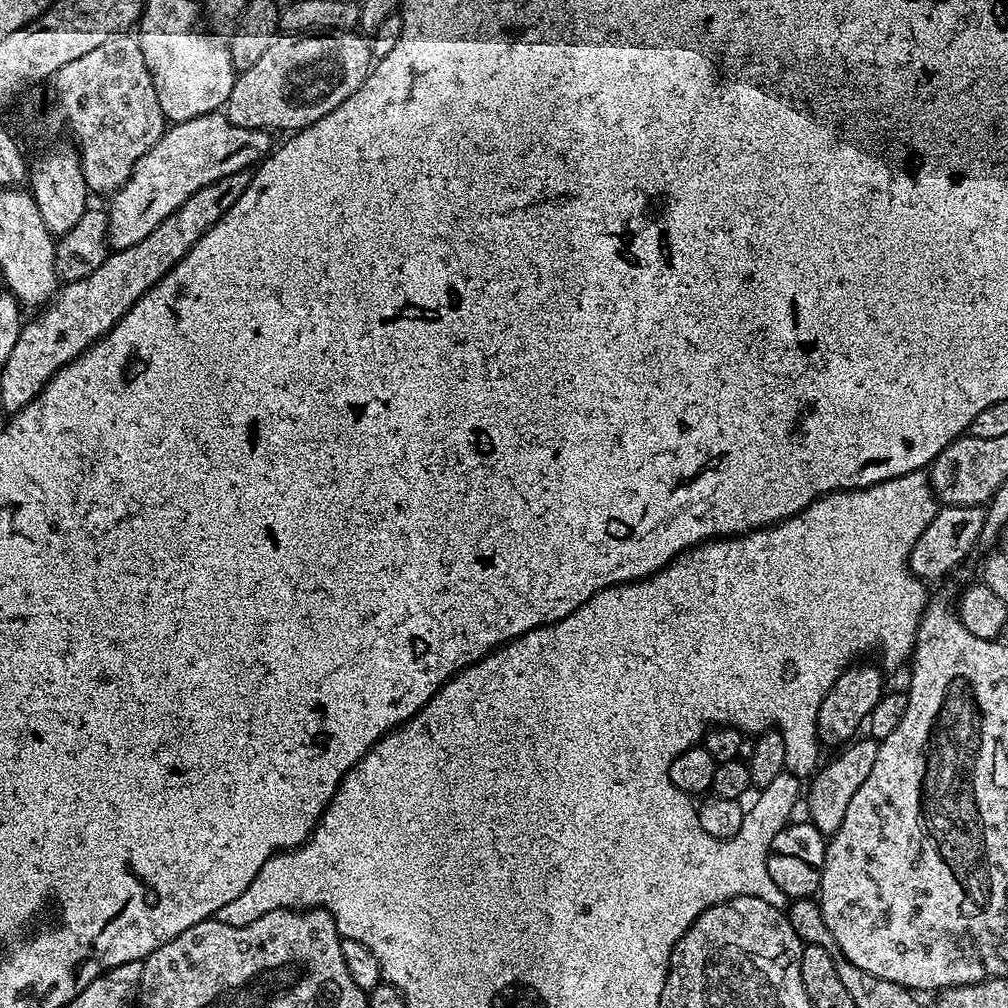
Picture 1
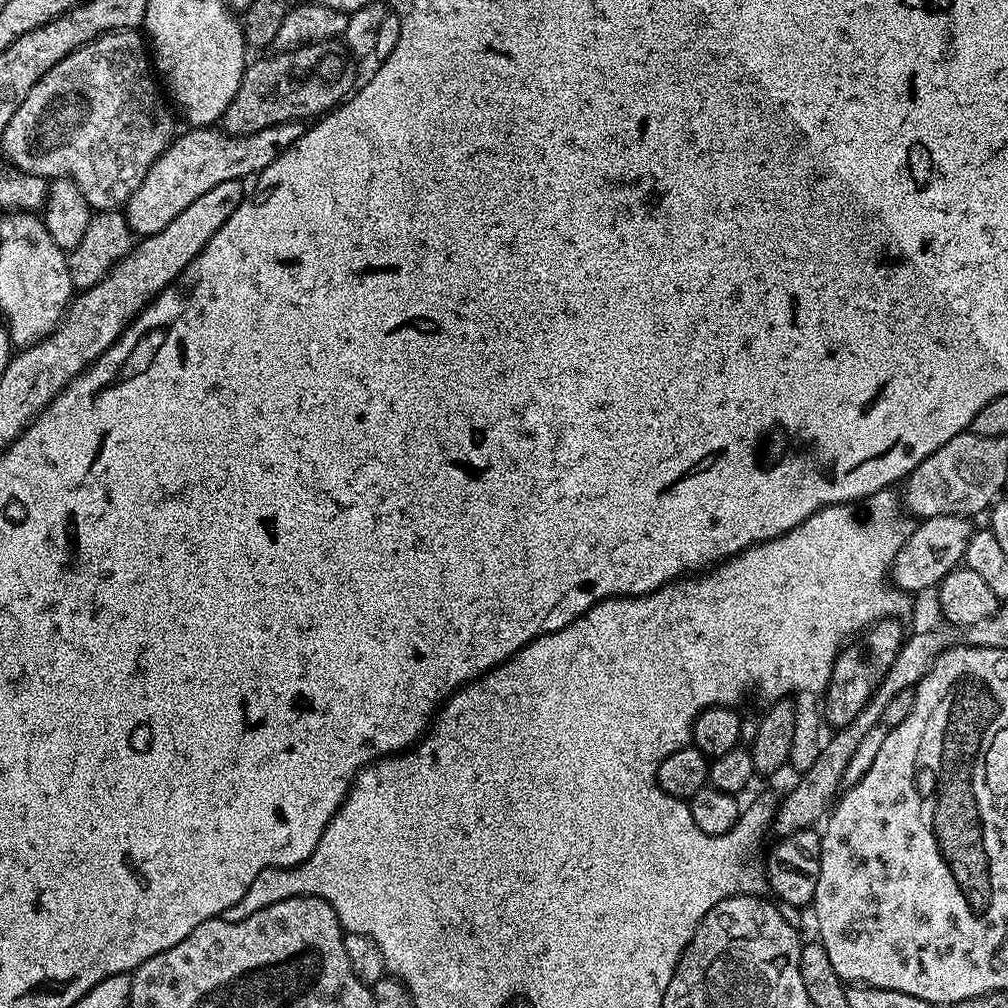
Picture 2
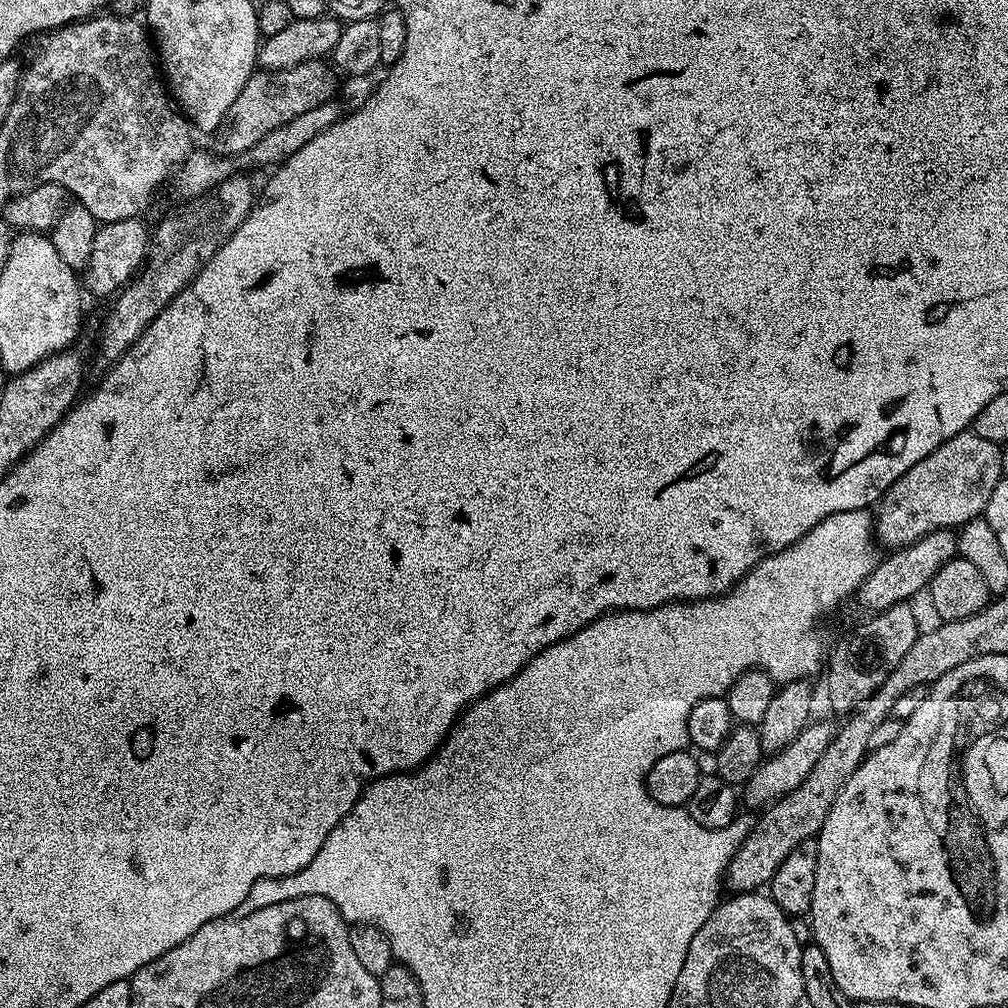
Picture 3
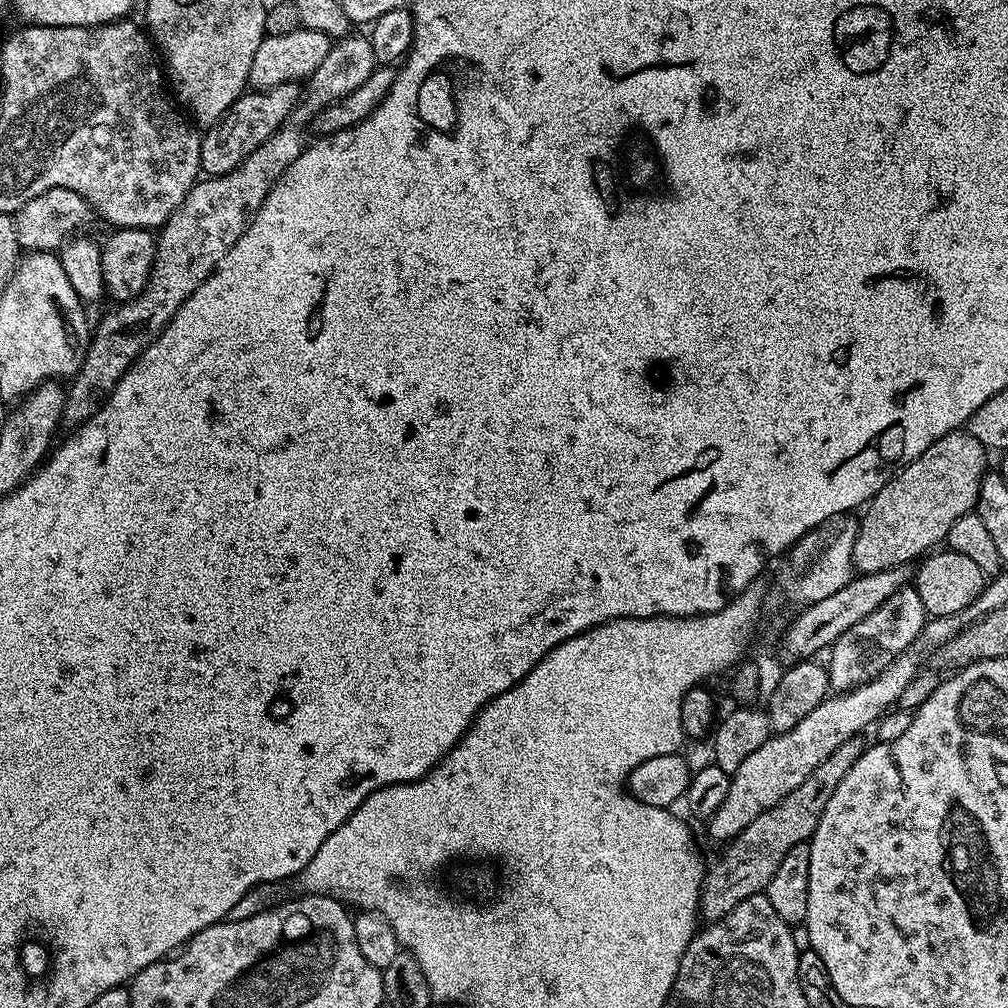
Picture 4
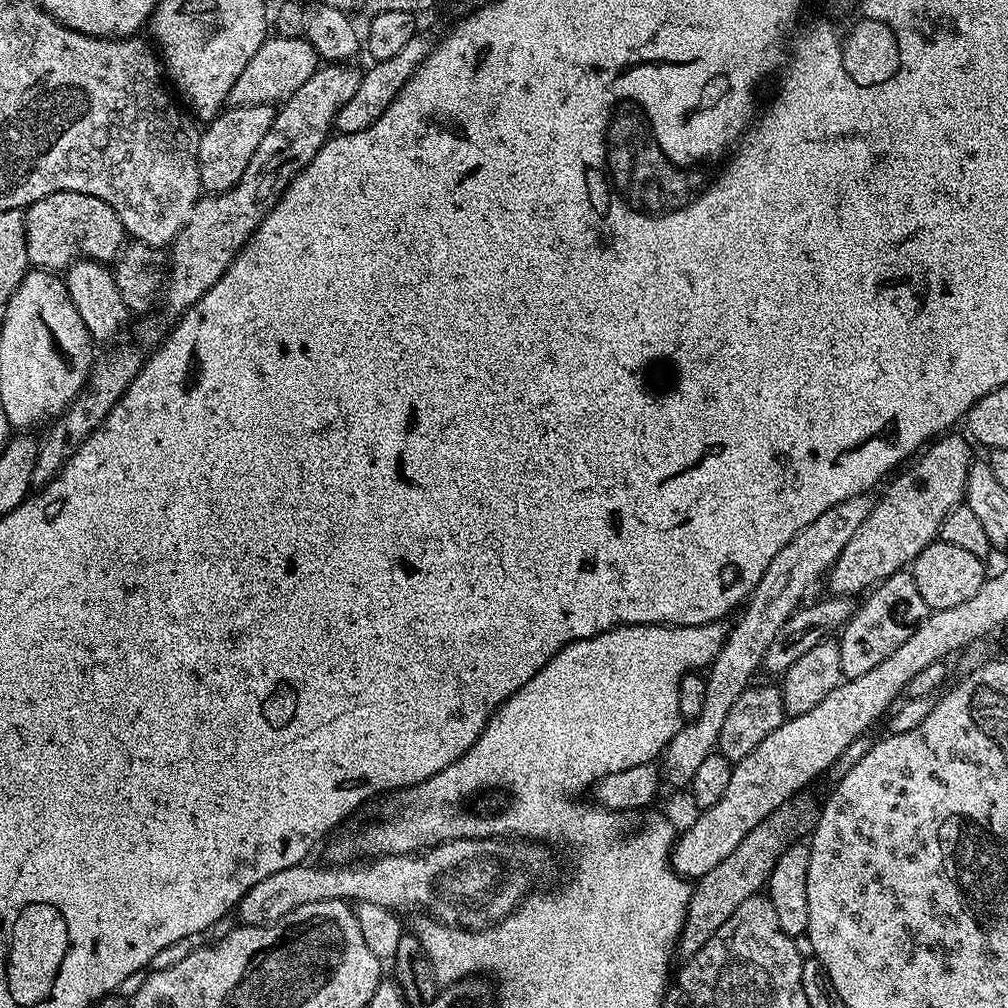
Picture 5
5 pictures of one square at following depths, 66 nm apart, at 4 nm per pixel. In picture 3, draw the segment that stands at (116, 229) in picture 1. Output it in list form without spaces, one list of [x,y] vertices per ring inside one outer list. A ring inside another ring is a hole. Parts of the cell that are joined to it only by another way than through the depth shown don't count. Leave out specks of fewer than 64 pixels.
[[[336,98],[327,100],[318,106],[314,106],[311,110],[306,110],[306,114],[298,114],[298,118],[290,118],[290,122],[270,130],[266,134],[266,138],[262,138],[253,148],[240,153],[235,159],[231,156],[219,155],[215,151],[212,151],[212,153],[194,150],[178,169],[181,194],[184,196],[200,196],[207,188],[208,191],[215,190],[224,180],[229,180],[231,176],[237,175],[238,169],[248,168],[251,164],[283,165],[293,159],[297,152],[303,152],[306,142],[310,142],[310,138],[318,138],[322,134],[322,130],[328,130],[330,126],[334,126],[334,122],[338,122],[346,115],[346,108],[343,108],[338,100]]]

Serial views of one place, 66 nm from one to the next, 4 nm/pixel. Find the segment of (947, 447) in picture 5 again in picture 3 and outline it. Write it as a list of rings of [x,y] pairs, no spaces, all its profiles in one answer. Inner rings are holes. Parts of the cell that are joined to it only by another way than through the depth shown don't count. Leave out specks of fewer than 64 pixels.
[[[971,430],[954,434],[954,438],[942,442],[938,450],[922,458],[922,462],[910,466],[910,470],[906,470],[902,478],[892,483],[886,498],[879,501],[880,513],[877,511],[874,516],[875,543],[881,549],[884,547],[884,550],[905,548],[918,542],[918,538],[926,534],[943,528],[956,530],[977,519],[983,513],[986,502],[990,502],[990,494],[994,486],[998,486],[998,482],[1005,475],[1004,460],[1000,457],[1000,452],[1002,452],[1001,445],[986,442],[986,438],[978,438]]]

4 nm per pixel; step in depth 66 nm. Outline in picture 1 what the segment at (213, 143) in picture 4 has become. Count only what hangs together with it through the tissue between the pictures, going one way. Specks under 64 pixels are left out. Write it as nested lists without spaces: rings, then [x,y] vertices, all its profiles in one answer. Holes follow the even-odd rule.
[[[328,30],[323,34],[280,34],[270,46],[266,46],[262,58],[250,67],[243,69],[234,82],[234,90],[230,90],[230,98],[226,105],[226,115],[234,126],[247,128],[262,128],[277,130],[299,130],[318,122],[334,106],[346,102],[358,86],[372,71],[374,57],[372,45],[359,31],[356,30]]]

